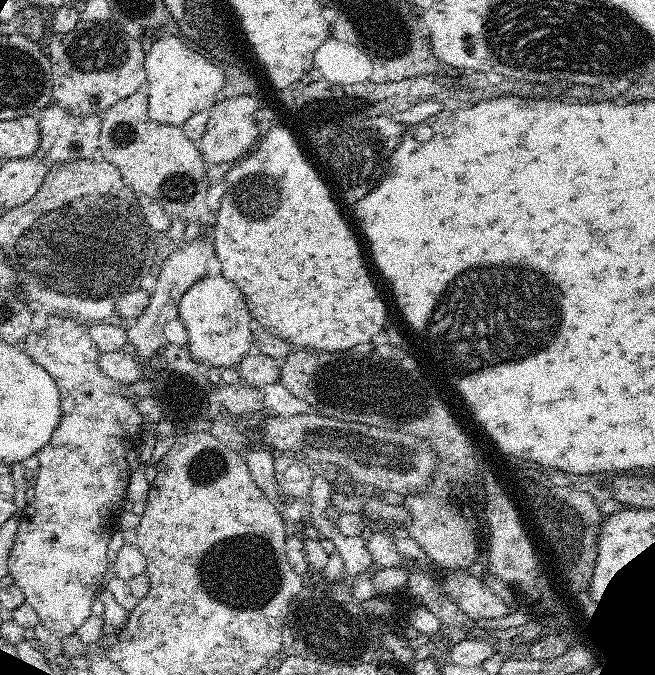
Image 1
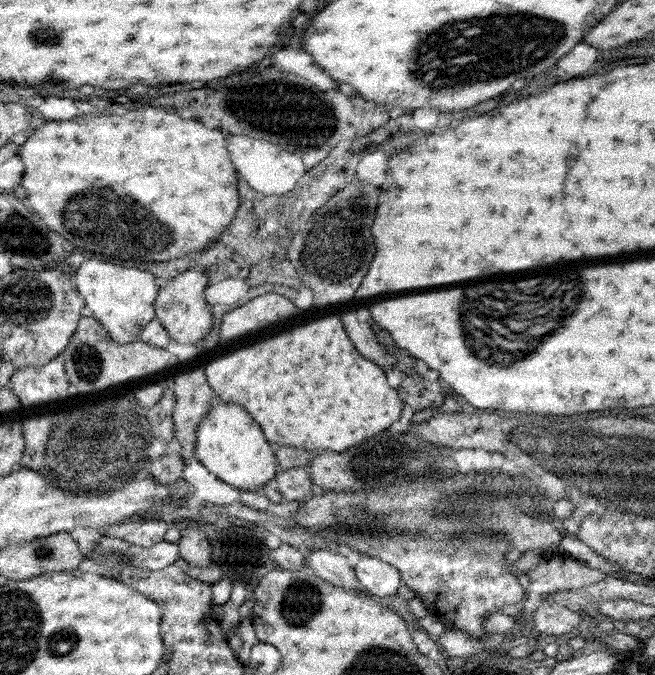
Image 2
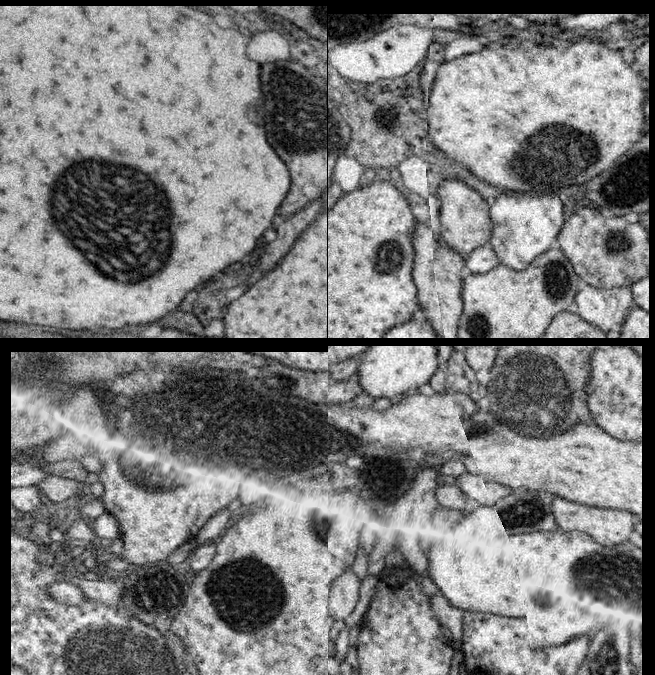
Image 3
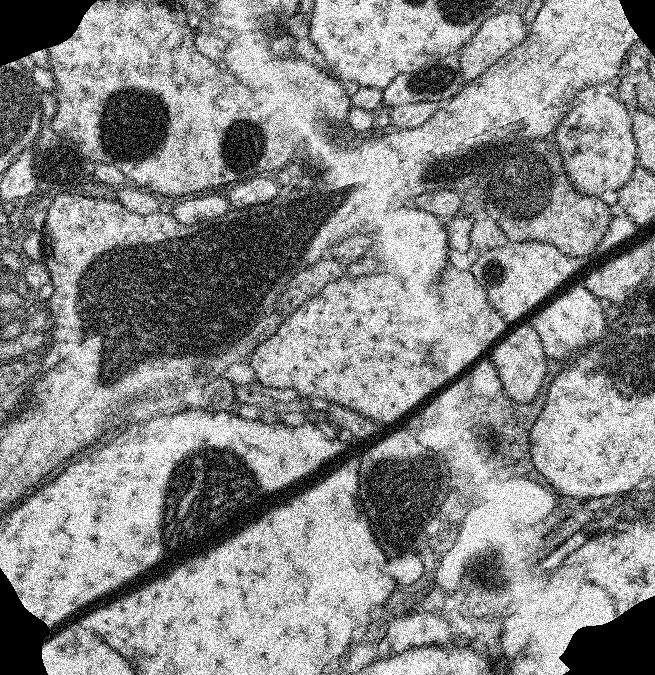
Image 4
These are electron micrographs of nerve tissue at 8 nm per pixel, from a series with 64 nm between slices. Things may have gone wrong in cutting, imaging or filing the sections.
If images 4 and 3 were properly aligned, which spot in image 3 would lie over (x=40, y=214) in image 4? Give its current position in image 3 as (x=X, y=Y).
(x=123, y=556)

